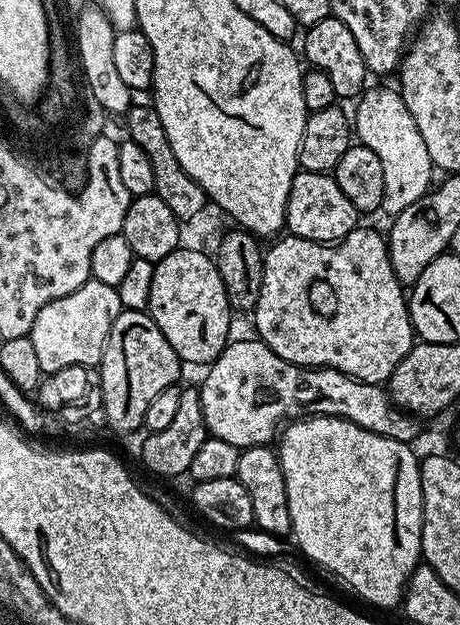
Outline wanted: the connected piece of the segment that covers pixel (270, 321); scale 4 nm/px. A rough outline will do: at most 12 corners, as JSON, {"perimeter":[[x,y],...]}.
{"perimeter":[[387,239],[263,255],[258,337],[386,383],[417,341]]}

